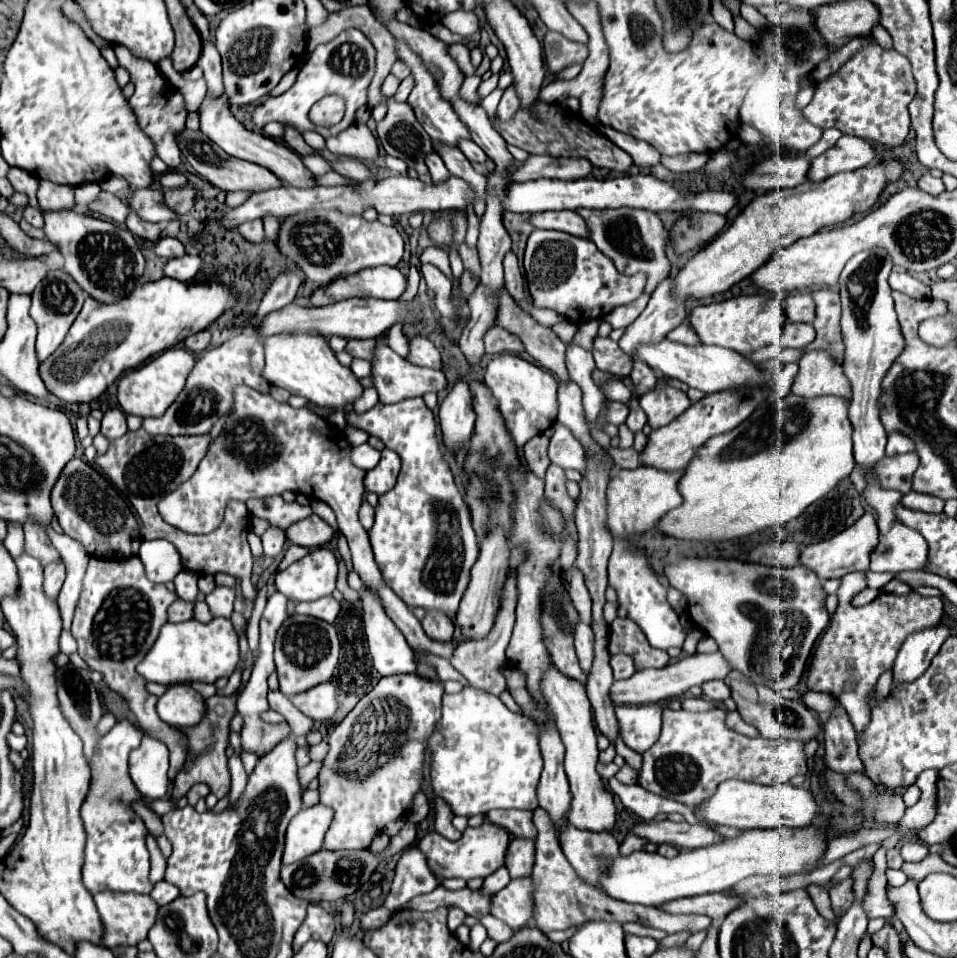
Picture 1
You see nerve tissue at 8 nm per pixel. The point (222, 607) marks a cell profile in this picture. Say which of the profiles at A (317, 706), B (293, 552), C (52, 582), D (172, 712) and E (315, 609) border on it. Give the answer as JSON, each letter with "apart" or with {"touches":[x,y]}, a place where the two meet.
{"A":"apart","B":"apart","C":"apart","D":"apart","E":"apart"}

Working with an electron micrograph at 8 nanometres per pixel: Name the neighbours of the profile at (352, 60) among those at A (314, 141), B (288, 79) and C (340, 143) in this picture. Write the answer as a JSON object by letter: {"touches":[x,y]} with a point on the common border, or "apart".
{"A":{"touches":[316,132]},"B":{"touches":[287,88]},"C":{"touches":[340,131]}}

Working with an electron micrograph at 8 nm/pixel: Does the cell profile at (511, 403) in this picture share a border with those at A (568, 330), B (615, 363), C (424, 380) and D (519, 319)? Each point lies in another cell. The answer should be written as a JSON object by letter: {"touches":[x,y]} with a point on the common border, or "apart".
{"A":"apart","B":"apart","C":"apart","D":{"touches":[550,372]}}

